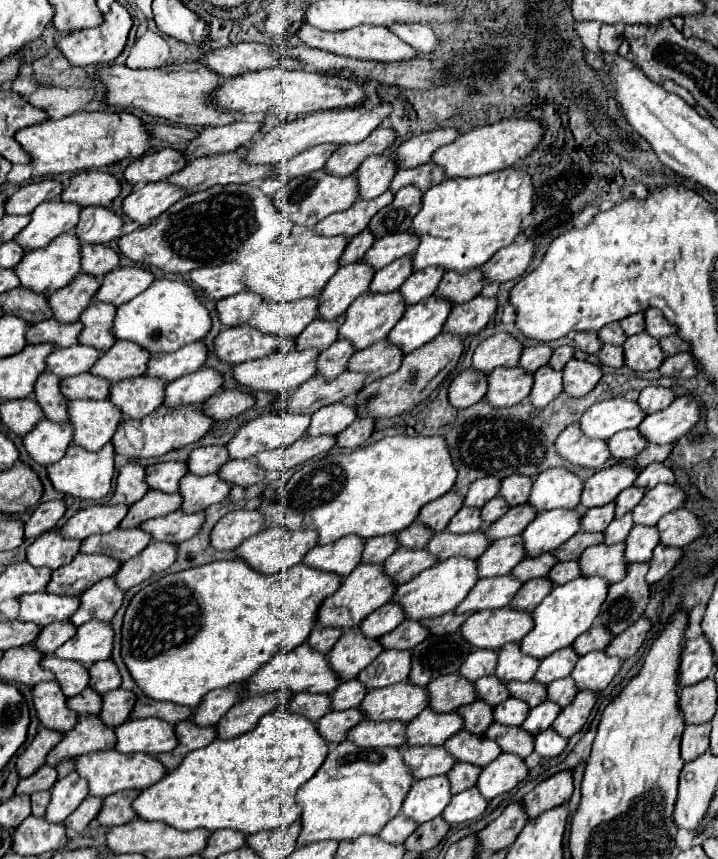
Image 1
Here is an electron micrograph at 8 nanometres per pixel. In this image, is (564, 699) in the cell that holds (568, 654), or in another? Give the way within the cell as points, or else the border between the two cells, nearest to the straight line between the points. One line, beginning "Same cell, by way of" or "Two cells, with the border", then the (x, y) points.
Two cells, with the border (546, 686), (550, 685), (552, 681), (556, 681), (556, 679), (563, 679), (564, 677), (570, 676)

